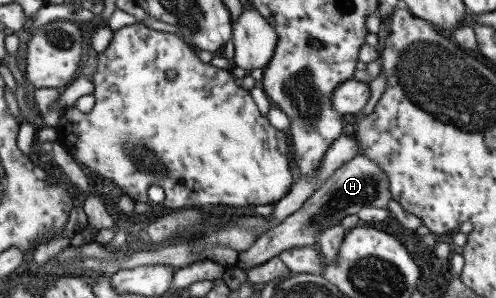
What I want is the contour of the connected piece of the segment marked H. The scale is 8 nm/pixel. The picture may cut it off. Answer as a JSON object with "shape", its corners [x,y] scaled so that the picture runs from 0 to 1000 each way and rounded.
{"shape":[[[724,510],[690,550],[683,570],[675,570],[667,597],[611,678],[605,701],[585,718],[567,752],[522,789],[498,839],[480,849],[476,893],[496,906],[522,893],[585,832],[639,822],[645,779],[667,755],[688,748],[696,725],[722,718],[740,691],[780,698],[784,671],[790,668],[784,621],[784,591],[768,570],[766,550]]]}

